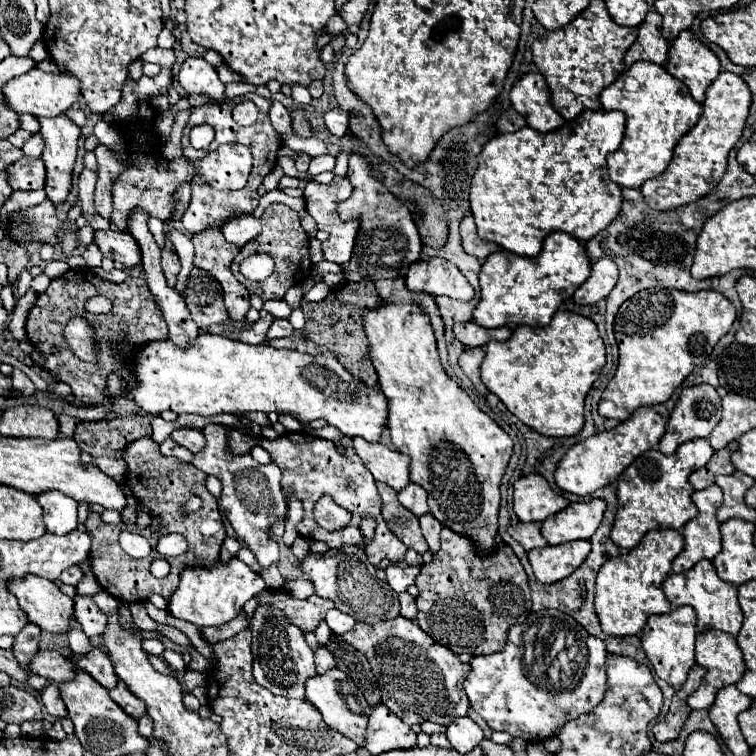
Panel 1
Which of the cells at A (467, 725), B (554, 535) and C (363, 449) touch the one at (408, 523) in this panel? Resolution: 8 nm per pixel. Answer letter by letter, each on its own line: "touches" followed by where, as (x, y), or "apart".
A: apart
B: apart
C: touches (387, 486)

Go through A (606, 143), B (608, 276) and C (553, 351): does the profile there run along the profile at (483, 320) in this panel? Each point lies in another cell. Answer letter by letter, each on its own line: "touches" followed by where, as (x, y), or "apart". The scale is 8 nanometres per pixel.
A: touches (543, 243)
B: touches (584, 282)
C: touches (538, 327)

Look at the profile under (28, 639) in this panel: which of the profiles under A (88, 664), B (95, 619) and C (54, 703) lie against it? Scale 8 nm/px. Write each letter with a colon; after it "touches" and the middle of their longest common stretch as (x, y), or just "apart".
A: apart
B: apart
C: apart

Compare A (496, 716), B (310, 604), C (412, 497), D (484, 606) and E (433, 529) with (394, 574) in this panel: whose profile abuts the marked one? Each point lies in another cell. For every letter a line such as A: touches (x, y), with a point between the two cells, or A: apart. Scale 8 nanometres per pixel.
A: apart
B: apart
C: apart
D: touches (418, 574)
E: apart

